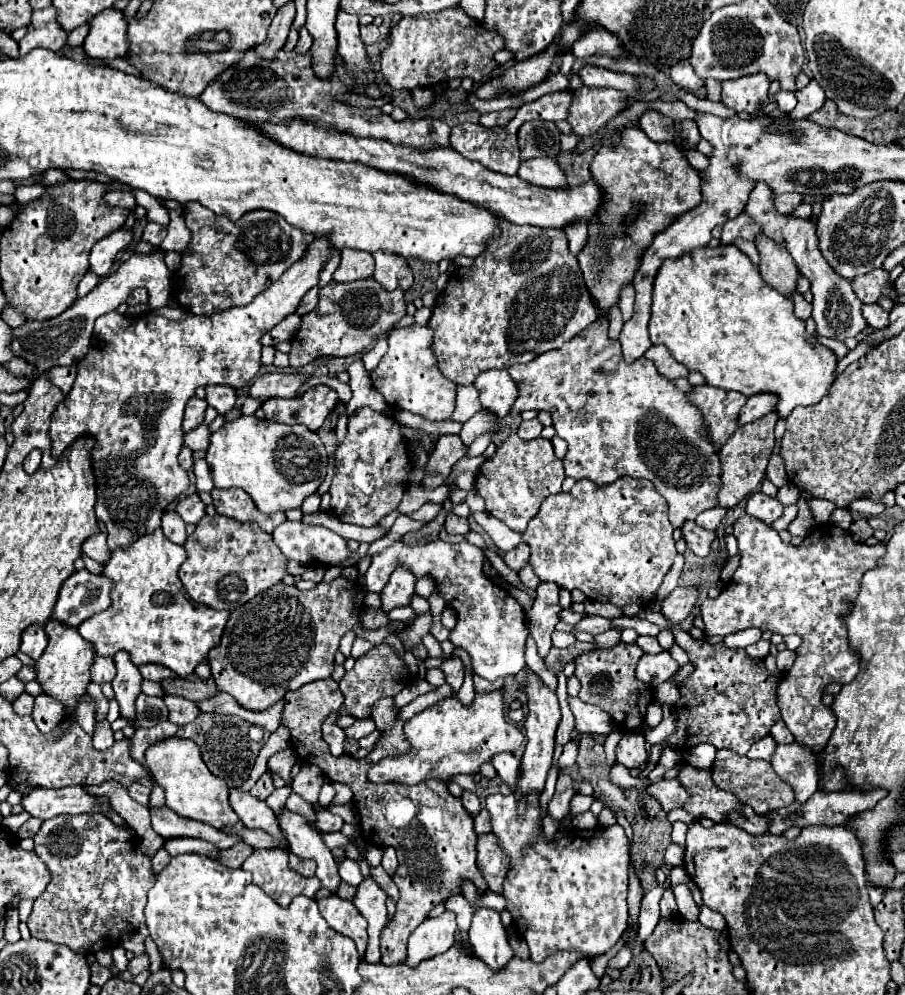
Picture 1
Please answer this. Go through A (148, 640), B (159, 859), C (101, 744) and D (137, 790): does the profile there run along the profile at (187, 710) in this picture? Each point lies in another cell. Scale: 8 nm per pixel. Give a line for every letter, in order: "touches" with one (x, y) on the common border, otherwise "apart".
A: apart
B: apart
C: apart
D: apart

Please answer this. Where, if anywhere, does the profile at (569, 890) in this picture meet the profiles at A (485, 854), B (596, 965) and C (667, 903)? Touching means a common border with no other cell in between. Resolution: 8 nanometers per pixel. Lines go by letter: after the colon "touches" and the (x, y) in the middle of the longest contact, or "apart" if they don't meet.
A: touches (505, 854)
B: touches (609, 949)
C: apart

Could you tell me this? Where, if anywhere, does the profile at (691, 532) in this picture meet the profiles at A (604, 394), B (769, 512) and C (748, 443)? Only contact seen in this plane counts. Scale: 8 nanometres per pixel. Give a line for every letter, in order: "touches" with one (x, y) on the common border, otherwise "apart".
A: touches (685, 521)
B: apart
C: apart

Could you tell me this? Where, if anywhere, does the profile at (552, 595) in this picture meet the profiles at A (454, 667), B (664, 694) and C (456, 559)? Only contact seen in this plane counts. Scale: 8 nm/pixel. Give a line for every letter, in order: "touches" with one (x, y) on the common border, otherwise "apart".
A: apart
B: apart
C: touches (526, 624)

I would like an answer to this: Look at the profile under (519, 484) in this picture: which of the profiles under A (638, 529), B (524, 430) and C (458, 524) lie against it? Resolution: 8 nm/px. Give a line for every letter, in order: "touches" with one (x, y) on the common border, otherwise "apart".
A: touches (539, 507)
B: touches (525, 439)
C: apart

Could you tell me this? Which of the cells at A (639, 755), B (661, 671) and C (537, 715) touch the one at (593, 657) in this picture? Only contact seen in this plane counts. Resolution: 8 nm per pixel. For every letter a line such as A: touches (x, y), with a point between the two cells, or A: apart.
A: touches (632, 730)
B: touches (636, 676)
C: apart

